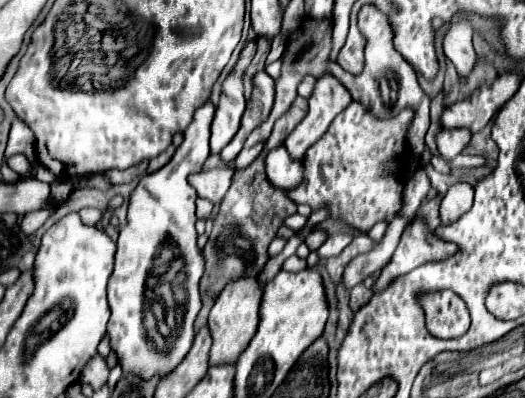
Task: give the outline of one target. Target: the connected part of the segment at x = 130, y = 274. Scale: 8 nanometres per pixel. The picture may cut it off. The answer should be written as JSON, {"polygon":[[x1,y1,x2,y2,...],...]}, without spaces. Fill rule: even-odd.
{"polygon":[[206,101,194,113,194,121,184,131,184,143,176,149,172,161,160,171,142,177,142,181,138,183,136,191,130,197,128,225,120,231,116,267,108,281,108,305,112,309,112,317,108,323,108,337,110,337,110,349,116,353,124,377,126,375,138,375,140,379,164,377,174,369,174,365,178,365,186,357,186,353,192,347,195,337,194,322,202,308,199,282,204,273,204,257,196,245,196,239,198,239,198,233,194,227,196,225,196,215,194,215,196,191,190,187,186,177,190,173,200,171,210,153,208,139,210,139,212,117,214,117,214,105,212,101],[168,241,180,245,180,253,182,253,184,270,187,275,185,287,188,303,174,347,170,347,168,353,158,353,154,343,148,341,144,325,142,325,144,291,146,291,146,277,152,267,152,261,156,253,160,253,162,245]]}

